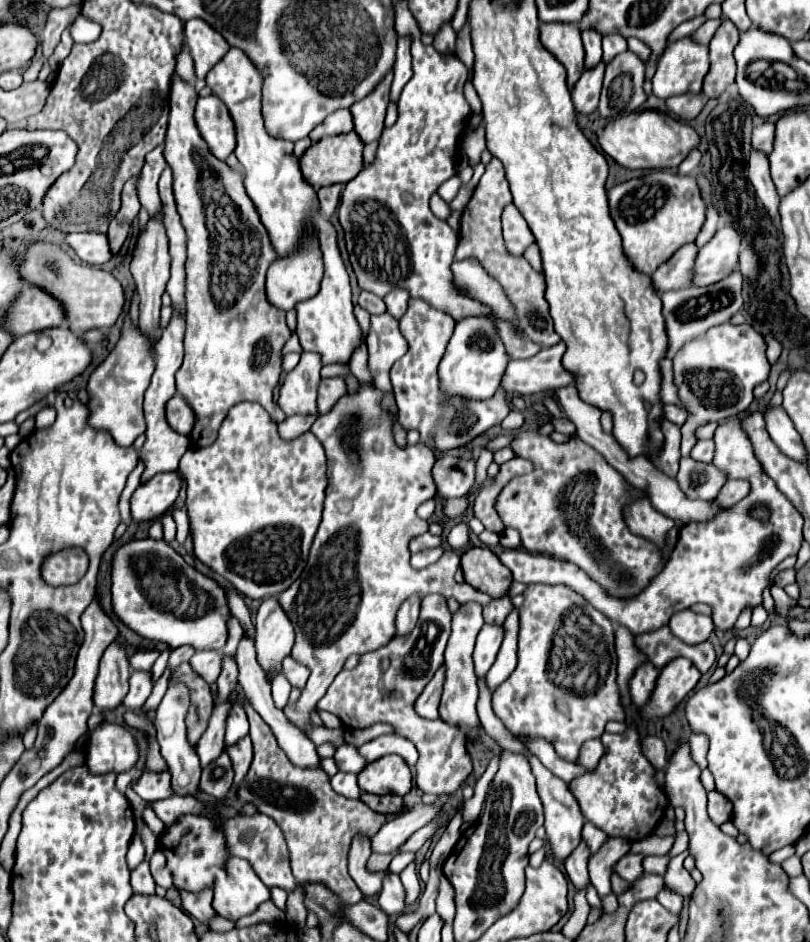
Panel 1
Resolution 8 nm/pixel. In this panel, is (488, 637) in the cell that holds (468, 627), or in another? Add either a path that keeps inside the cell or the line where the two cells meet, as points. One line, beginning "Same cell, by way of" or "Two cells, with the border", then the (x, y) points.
Two cells, with the border (478, 678), (475, 673), (472, 654), (474, 653), (477, 635), (486, 622)

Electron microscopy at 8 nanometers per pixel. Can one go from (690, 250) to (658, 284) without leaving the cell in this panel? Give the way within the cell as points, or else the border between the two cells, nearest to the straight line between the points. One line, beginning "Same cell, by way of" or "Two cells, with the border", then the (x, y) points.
Same cell, by way of (665, 283)

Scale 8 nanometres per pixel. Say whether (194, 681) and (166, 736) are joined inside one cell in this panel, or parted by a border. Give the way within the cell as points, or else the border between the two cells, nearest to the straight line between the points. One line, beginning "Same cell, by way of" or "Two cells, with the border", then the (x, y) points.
Two cells, with the border (175, 676), (178, 680), (186, 682), (192, 691), (191, 706), (187, 713), (186, 724), (188, 740), (196, 746)

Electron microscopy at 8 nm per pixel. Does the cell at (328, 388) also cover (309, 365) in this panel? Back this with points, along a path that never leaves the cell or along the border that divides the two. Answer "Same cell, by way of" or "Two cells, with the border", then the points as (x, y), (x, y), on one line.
Two cells, with the border (320, 414), (317, 405), (317, 399), (318, 386), (322, 378)

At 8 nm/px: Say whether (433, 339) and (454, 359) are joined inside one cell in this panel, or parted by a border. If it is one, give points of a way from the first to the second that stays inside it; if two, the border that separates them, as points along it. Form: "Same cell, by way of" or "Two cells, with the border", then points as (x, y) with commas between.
Two cells, with the border (456, 322), (454, 333), (439, 365), (438, 372), (442, 390), (446, 392), (447, 397), (485, 400), (492, 397), (500, 388)

